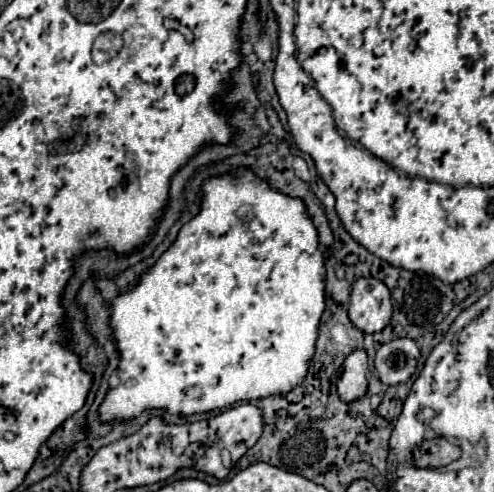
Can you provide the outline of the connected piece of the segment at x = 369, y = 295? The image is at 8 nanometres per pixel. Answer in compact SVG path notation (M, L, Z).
M359 278L351 290L349 318L365 334L381 332L391 320L391 294L375 278Z

